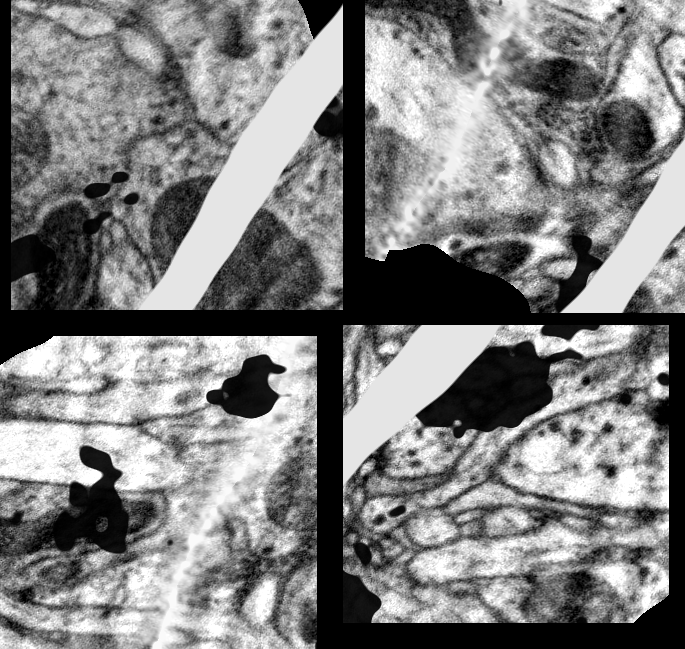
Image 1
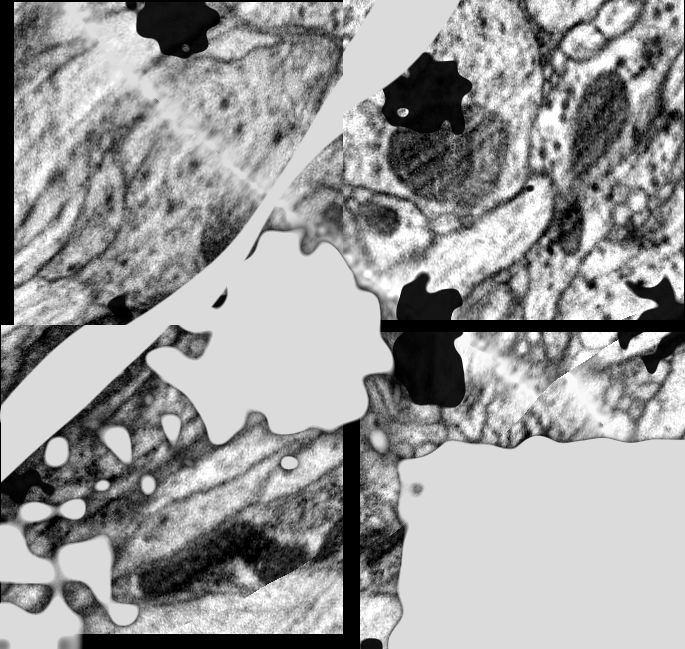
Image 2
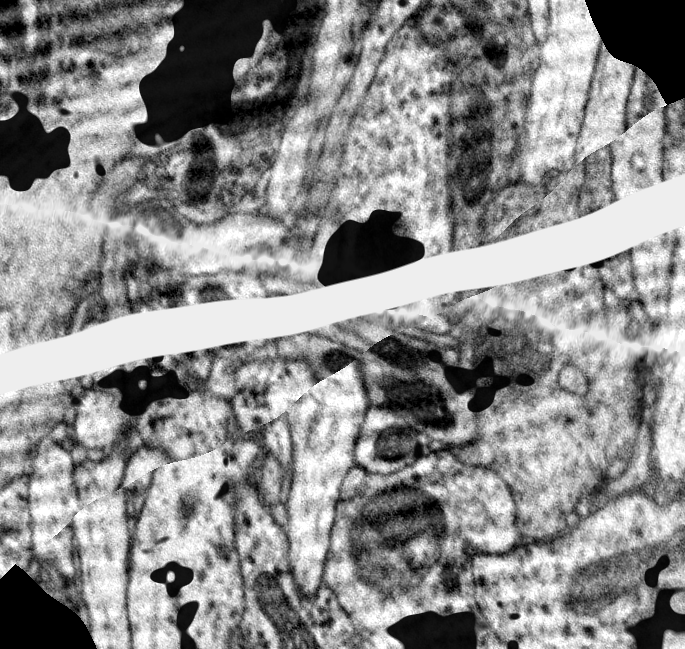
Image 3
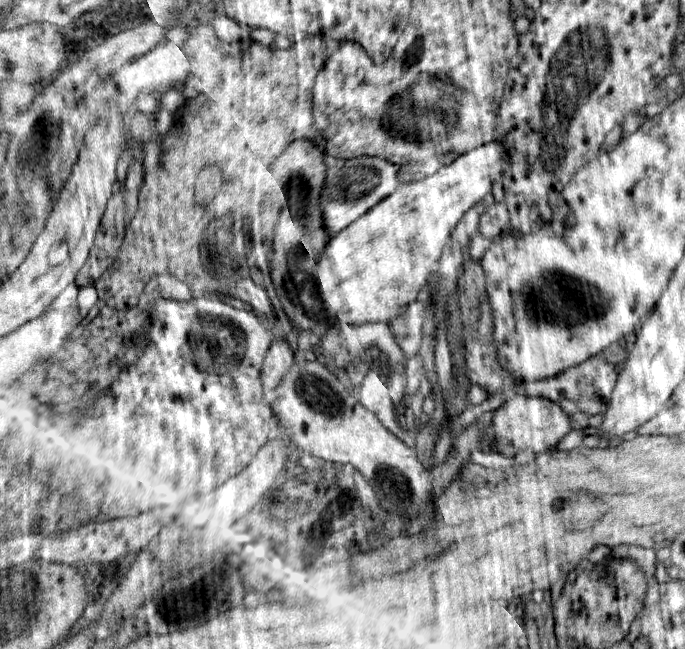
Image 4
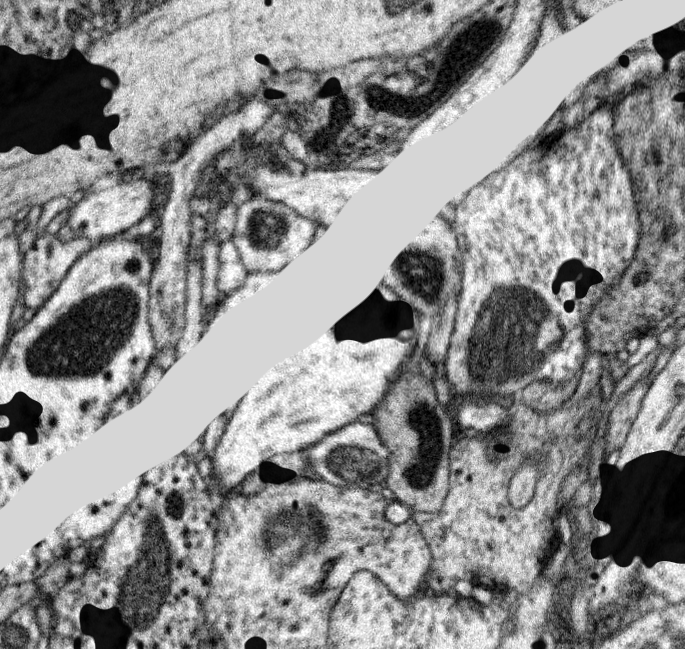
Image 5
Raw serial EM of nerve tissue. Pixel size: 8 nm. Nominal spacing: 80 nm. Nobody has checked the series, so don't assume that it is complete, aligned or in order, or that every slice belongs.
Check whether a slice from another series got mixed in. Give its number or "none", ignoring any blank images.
none

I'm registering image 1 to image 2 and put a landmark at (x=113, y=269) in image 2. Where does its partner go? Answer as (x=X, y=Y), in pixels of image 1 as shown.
(x=197, y=461)

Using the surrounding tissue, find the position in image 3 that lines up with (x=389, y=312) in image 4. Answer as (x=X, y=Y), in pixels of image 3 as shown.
(x=250, y=375)

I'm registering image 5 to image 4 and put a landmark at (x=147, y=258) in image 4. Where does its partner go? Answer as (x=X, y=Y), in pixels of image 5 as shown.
(x=573, y=409)

